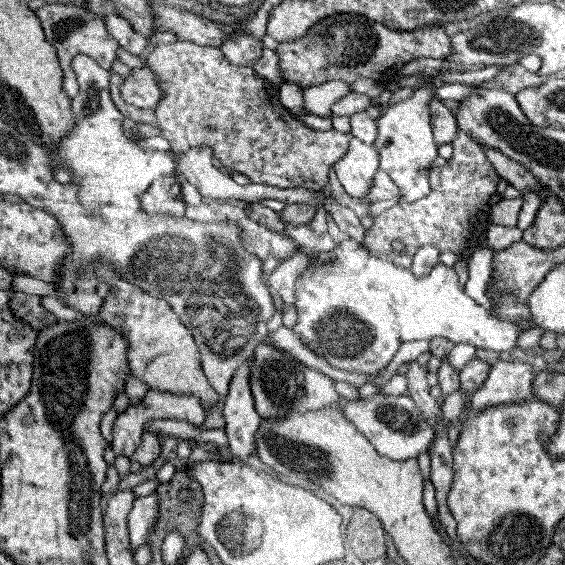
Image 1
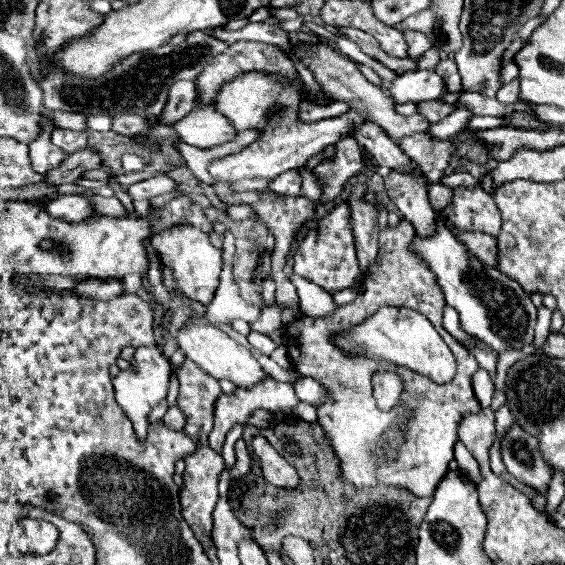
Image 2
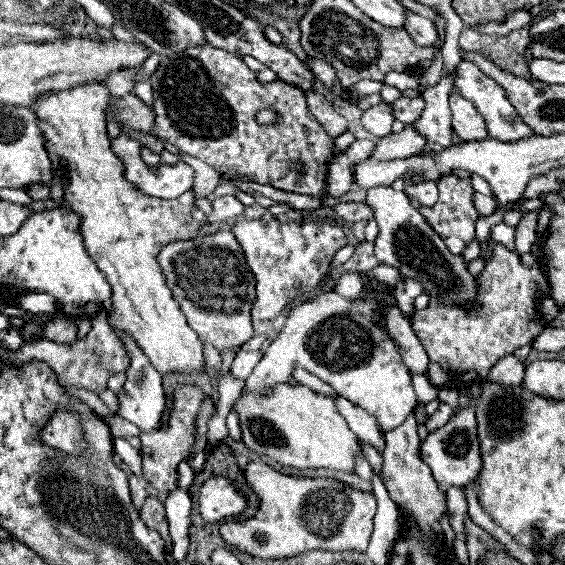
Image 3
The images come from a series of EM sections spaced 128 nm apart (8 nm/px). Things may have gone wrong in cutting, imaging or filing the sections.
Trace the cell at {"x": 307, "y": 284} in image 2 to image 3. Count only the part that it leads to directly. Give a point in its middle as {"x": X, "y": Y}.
{"x": 336, "y": 339}

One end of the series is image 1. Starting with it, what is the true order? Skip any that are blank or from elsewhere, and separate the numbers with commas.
1, 3, 2

